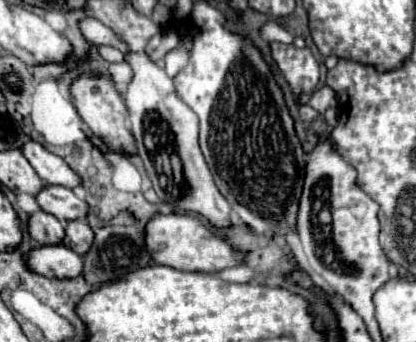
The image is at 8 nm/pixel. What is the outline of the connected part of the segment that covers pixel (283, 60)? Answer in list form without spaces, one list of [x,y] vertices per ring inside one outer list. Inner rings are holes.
[[[271,42],[271,58],[281,68],[281,74],[289,82],[295,94],[313,92],[319,84],[319,63],[309,48],[295,48],[293,44]]]

